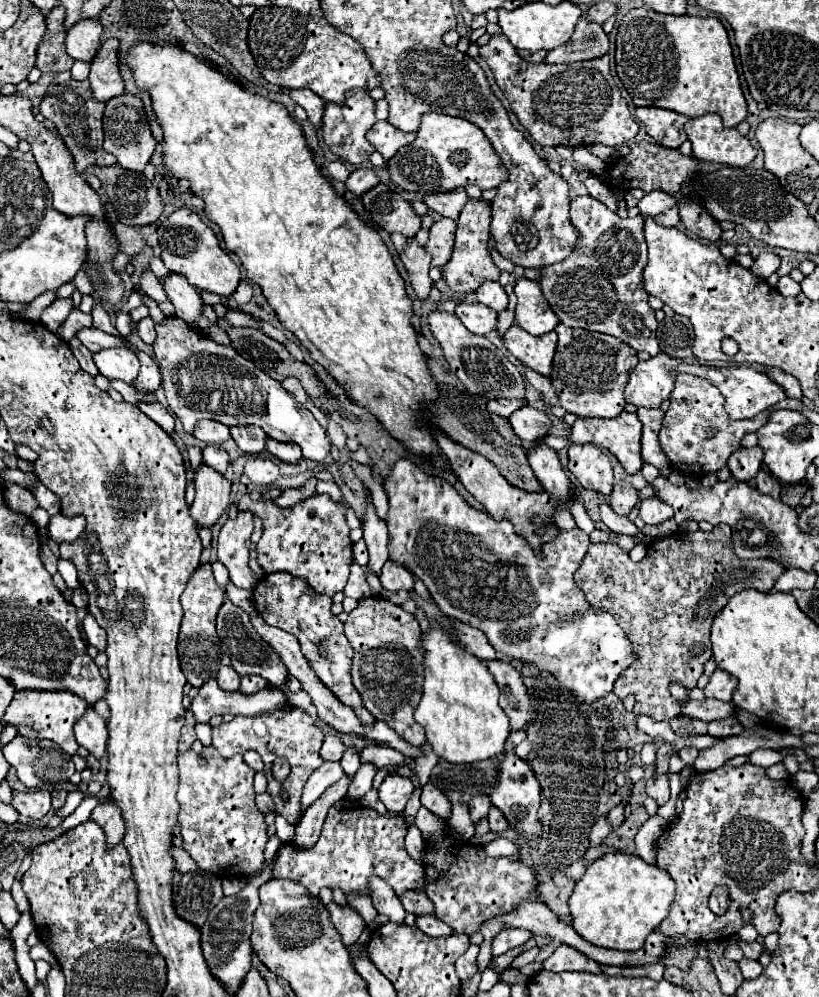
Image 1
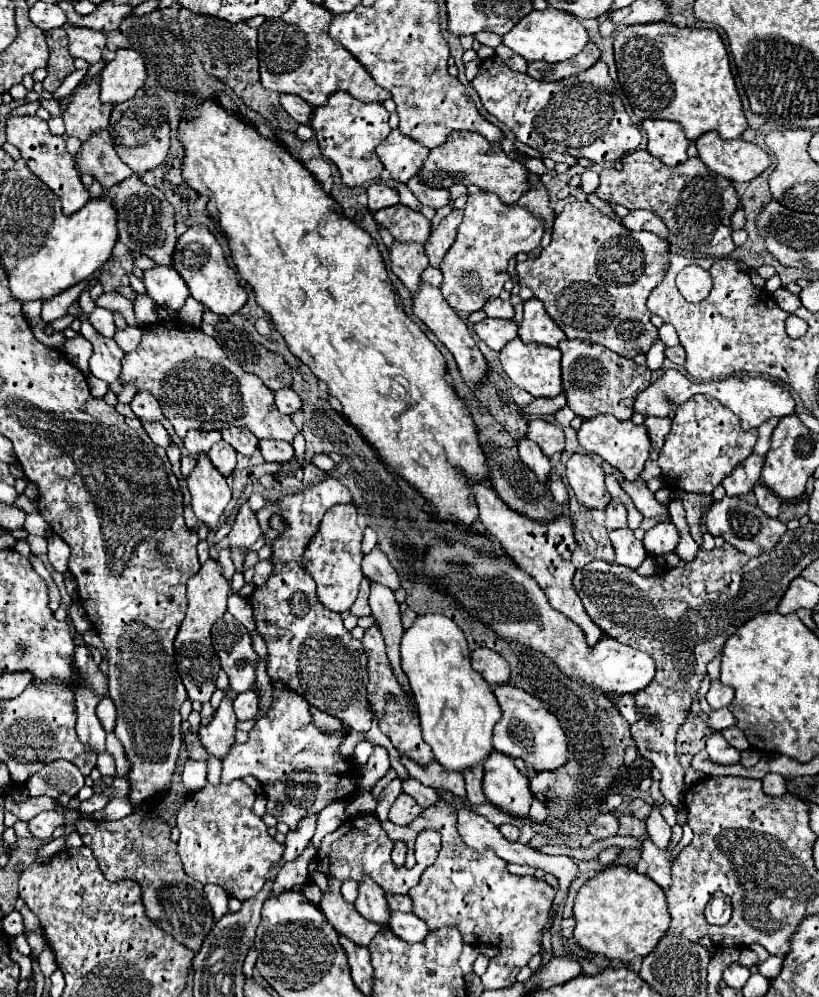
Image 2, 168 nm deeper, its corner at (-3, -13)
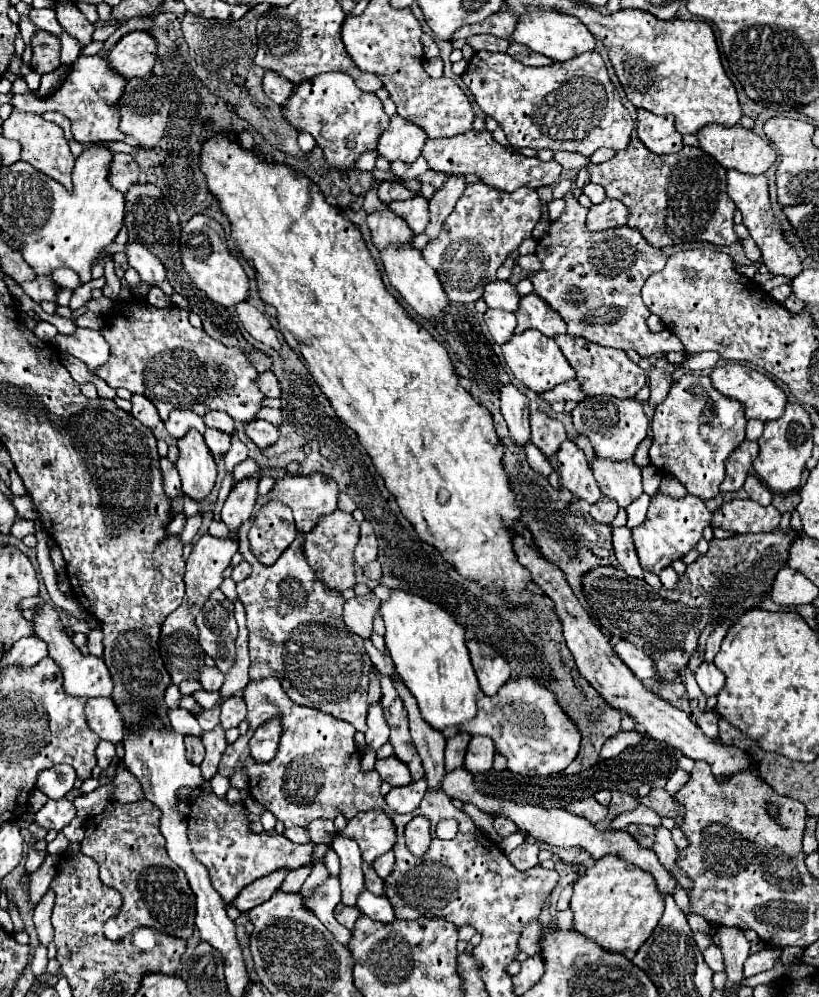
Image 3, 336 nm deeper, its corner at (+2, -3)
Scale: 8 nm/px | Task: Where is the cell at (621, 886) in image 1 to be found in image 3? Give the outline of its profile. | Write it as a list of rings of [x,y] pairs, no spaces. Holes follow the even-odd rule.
[[[607,855],[595,861],[585,875],[573,883],[571,911],[575,931],[595,941],[605,951],[637,951],[663,915],[663,895],[653,875],[625,863],[617,855]]]

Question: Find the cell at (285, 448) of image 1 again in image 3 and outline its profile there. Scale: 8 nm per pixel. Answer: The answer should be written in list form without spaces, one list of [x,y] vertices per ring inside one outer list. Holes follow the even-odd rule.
[[[261,419],[247,423],[245,433],[259,449],[265,449],[279,439],[279,429],[275,425],[271,425],[269,421],[261,421]]]

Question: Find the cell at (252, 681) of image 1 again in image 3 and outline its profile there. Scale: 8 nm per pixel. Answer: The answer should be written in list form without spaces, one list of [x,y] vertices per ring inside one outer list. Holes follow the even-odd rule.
[[[229,697],[221,707],[221,725],[225,729],[237,727],[247,715],[247,705],[243,697]]]

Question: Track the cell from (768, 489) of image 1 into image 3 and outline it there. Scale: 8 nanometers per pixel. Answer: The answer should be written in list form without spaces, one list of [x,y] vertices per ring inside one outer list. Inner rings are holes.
[[[751,473],[743,485],[743,489],[749,493],[749,497],[761,505],[769,505],[771,503],[771,491]]]

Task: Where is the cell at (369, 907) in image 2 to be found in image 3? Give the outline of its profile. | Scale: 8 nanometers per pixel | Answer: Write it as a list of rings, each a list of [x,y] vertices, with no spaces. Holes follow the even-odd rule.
[[[341,835],[335,837],[333,843],[335,853],[341,859],[341,891],[343,891],[343,903],[349,907],[357,905],[359,895],[365,891],[365,875],[361,869],[361,851],[353,839],[345,839]]]

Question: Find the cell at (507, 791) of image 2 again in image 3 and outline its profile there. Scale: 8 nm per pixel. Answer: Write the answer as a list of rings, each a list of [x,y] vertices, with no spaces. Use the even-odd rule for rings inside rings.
[[[473,735],[469,743],[469,753],[465,755],[465,769],[473,775],[481,775],[493,769],[495,759],[495,745],[489,737]]]

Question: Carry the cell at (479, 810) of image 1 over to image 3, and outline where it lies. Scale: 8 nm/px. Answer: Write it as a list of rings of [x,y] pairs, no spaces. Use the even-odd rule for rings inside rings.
[[[459,731],[455,737],[447,739],[447,749],[445,749],[445,769],[447,771],[455,771],[463,767],[469,741],[471,741],[471,735],[465,731]]]

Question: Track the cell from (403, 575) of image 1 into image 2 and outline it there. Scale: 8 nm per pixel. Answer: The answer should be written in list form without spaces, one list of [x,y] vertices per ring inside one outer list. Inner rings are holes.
[[[376,545],[362,561],[362,573],[368,581],[374,581],[374,583],[380,583],[384,587],[390,587],[392,591],[400,587],[400,579],[394,571],[394,567],[390,565],[388,557],[380,551],[380,547]]]

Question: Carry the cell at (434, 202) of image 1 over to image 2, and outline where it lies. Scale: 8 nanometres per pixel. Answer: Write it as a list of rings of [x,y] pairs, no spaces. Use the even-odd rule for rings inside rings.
[[[412,177],[408,183],[410,191],[416,195],[416,199],[424,205],[432,205],[432,207],[444,207],[448,205],[448,189],[428,189],[422,181],[418,181],[418,177]]]

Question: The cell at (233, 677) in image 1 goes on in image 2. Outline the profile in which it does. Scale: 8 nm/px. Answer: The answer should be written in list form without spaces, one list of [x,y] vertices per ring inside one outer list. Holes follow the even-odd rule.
[[[228,697],[222,699],[220,707],[214,713],[214,721],[200,729],[200,741],[204,749],[224,761],[226,753],[234,745],[234,733],[236,733],[236,715],[232,709],[232,701]]]

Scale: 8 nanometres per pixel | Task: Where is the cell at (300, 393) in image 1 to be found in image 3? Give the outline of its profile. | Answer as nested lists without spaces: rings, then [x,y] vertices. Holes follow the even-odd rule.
[[[271,371],[261,373],[257,383],[259,383],[265,397],[281,397],[281,383],[277,381],[277,377]]]

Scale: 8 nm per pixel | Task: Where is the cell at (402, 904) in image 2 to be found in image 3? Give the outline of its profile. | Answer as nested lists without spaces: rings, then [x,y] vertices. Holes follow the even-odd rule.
[[[363,863],[363,873],[365,873],[365,885],[369,891],[373,891],[375,895],[385,895],[385,881],[375,873],[373,867],[365,867]]]

